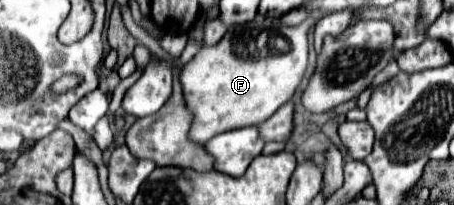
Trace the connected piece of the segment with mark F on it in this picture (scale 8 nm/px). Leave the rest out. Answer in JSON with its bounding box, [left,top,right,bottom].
[179,21,307,145]

